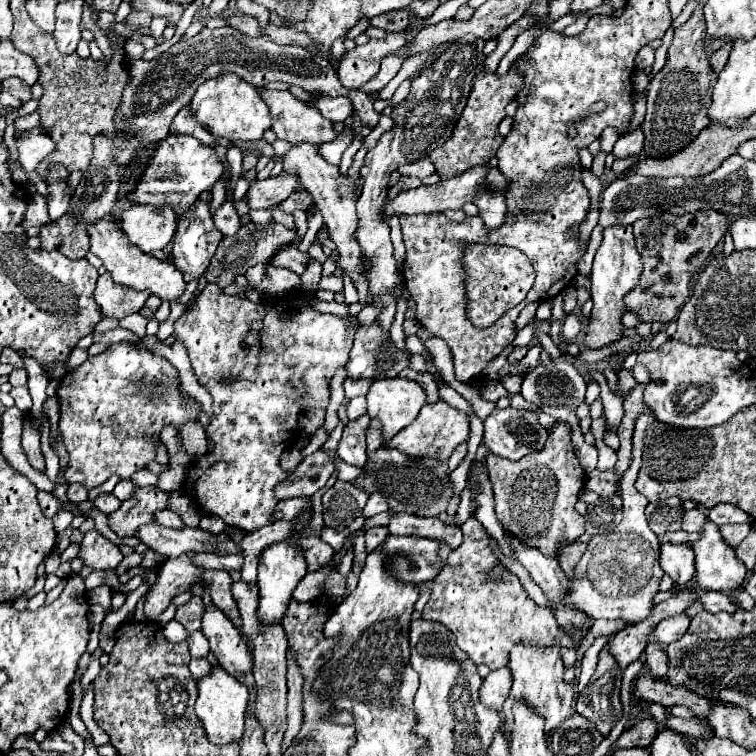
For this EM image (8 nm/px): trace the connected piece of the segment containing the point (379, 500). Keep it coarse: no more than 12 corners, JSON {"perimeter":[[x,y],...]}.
{"perimeter":[[374,492],[368,498],[362,515],[372,517],[389,510],[383,494]]}

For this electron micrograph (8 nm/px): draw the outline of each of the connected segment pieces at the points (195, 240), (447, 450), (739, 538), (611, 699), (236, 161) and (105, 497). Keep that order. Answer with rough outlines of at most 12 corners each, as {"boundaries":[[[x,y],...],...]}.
{"boundaries":[[[209,202],[181,216],[173,264],[185,282],[205,274],[223,234]],[[439,400],[385,446],[447,462],[467,414]],[[749,524],[721,526],[727,544],[737,548],[749,534]],[[607,650],[575,710],[607,736],[623,716],[621,680]],[[237,146],[227,150],[234,189],[243,170],[243,154]],[[97,494],[97,510],[111,514],[121,502],[113,494]]]}

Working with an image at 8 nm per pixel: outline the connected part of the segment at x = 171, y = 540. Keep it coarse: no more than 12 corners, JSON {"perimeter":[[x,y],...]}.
{"perimeter":[[141,526],[135,538],[167,558],[217,552],[215,534],[199,528]]}

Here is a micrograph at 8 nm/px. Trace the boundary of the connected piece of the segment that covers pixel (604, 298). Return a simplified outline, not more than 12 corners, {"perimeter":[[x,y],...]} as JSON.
{"perimeter":[[611,226],[593,260],[583,346],[623,338],[625,294],[643,264],[631,226]]}

